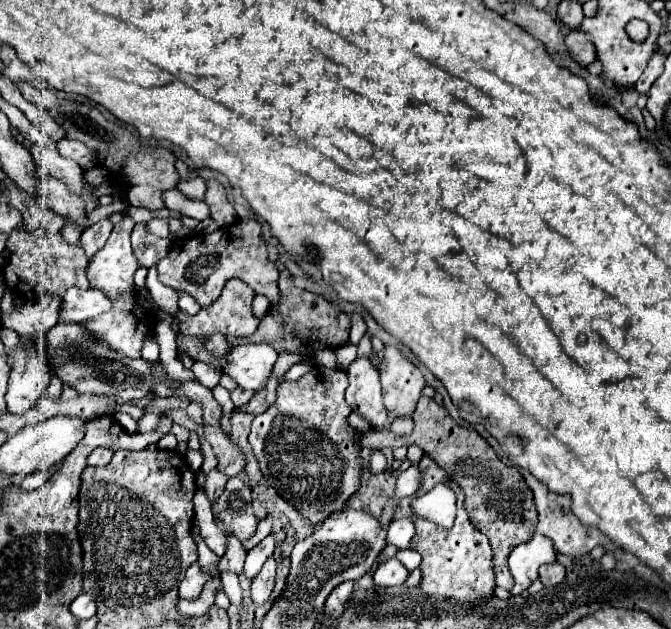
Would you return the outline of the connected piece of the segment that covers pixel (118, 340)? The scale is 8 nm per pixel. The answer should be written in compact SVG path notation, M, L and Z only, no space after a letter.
M124 219L120 223L114 225L106 245L100 249L104 251L102 255L94 255L90 265L88 265L88 281L94 289L102 289L114 303L114 307L108 313L102 313L100 317L94 317L90 321L86 321L86 327L96 333L98 339L106 341L112 349L124 353L126 357L138 359L140 357L140 349L142 349L142 341L150 331L150 323L146 323L146 311L142 307L136 305L134 301L134 281L132 275L138 269L138 261L130 249L130 233L134 229L132 219Z

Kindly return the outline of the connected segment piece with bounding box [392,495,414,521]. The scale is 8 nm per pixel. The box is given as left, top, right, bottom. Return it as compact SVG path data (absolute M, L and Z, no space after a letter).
M410 495L410 497L404 497L400 503L398 503L398 507L396 507L396 511L394 511L394 515L392 515L392 521L396 521L396 519L412 519L412 511L410 511L410 503L412 503L412 499L414 499L414 495Z

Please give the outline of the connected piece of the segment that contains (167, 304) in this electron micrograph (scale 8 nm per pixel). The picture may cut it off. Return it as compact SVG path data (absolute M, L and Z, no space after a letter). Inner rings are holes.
M156 267L148 269L146 289L150 291L152 299L156 301L156 305L158 305L162 311L166 311L166 313L170 313L170 315L174 315L174 313L178 311L176 291L174 291L174 289L170 289L170 287L166 287L166 285L162 285L162 283L158 281L158 277L156 277Z

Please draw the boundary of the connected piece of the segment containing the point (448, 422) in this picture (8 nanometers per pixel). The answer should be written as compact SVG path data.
M422 397L418 401L418 407L412 415L414 419L414 431L406 437L396 437L390 431L362 431L356 437L356 445L360 449L384 449L384 447L398 447L400 439L402 445L418 445L428 457L440 465L448 473L448 477L460 485L464 493L464 507L470 515L470 521L478 531L482 531L492 545L494 553L494 571L496 571L496 585L504 589L512 589L514 581L508 571L508 555L510 551L532 539L538 513L534 507L532 491L524 483L524 477L516 467L506 467L500 457L494 453L494 449L482 439L474 429L466 429L454 423L454 419L448 415L444 407L440 407L434 399Z

